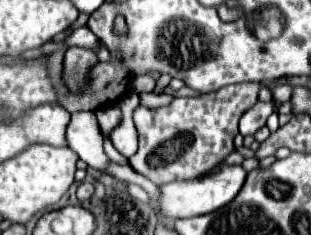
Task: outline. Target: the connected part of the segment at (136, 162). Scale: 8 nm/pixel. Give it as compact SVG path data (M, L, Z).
M242 82L224 86L210 96L200 94L194 98L174 98L162 108L148 110L138 106L134 110L134 124L138 128L140 146L130 158L130 166L158 186L208 174L234 150L232 140L238 134L238 120L256 104L258 90L258 82Z

